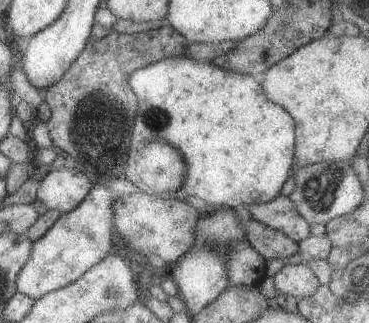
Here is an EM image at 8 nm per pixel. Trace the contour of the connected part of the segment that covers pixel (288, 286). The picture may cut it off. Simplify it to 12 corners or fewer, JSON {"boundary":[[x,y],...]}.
{"boundary":[[305,263],[286,265],[276,290],[297,300],[315,294],[318,276]]}

